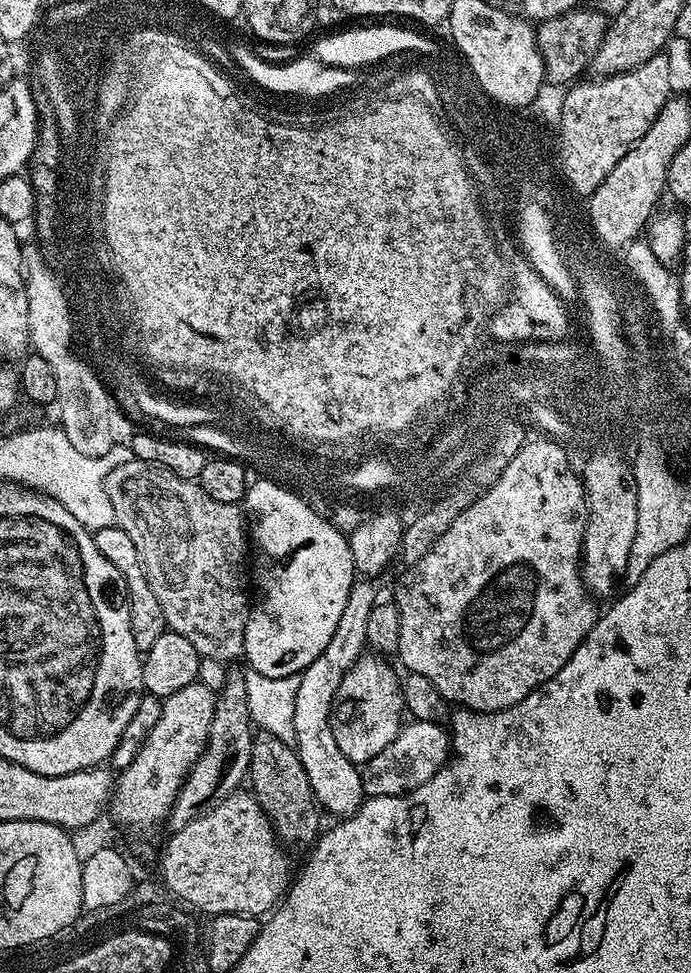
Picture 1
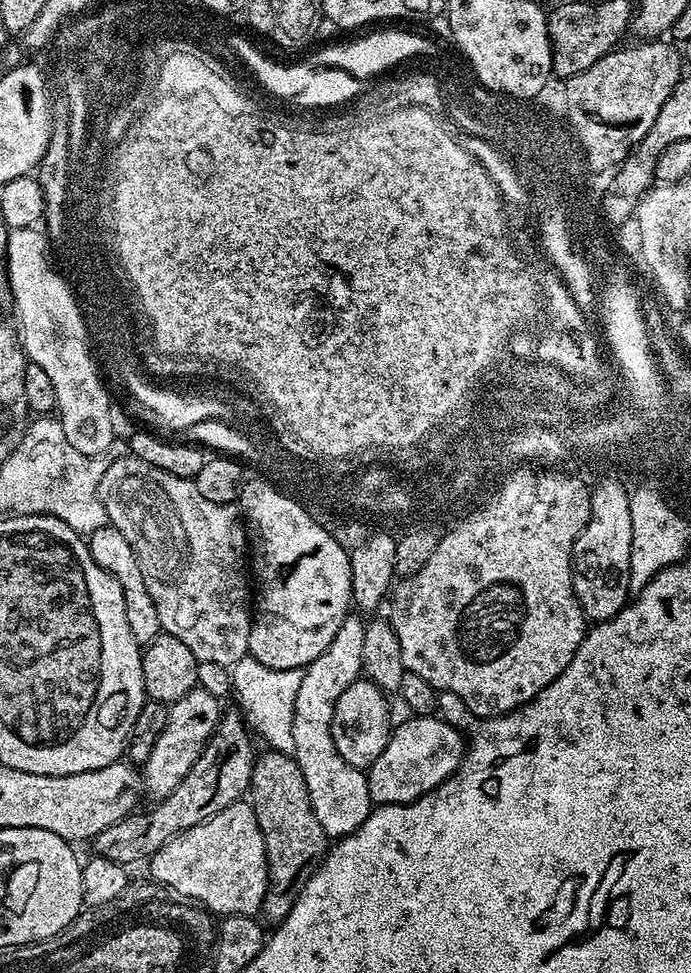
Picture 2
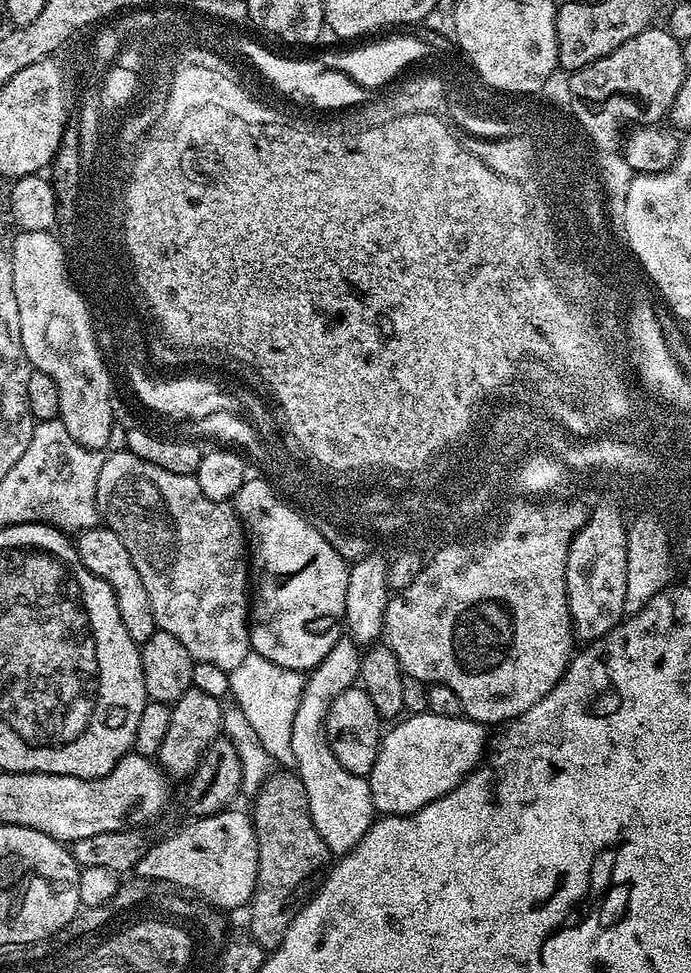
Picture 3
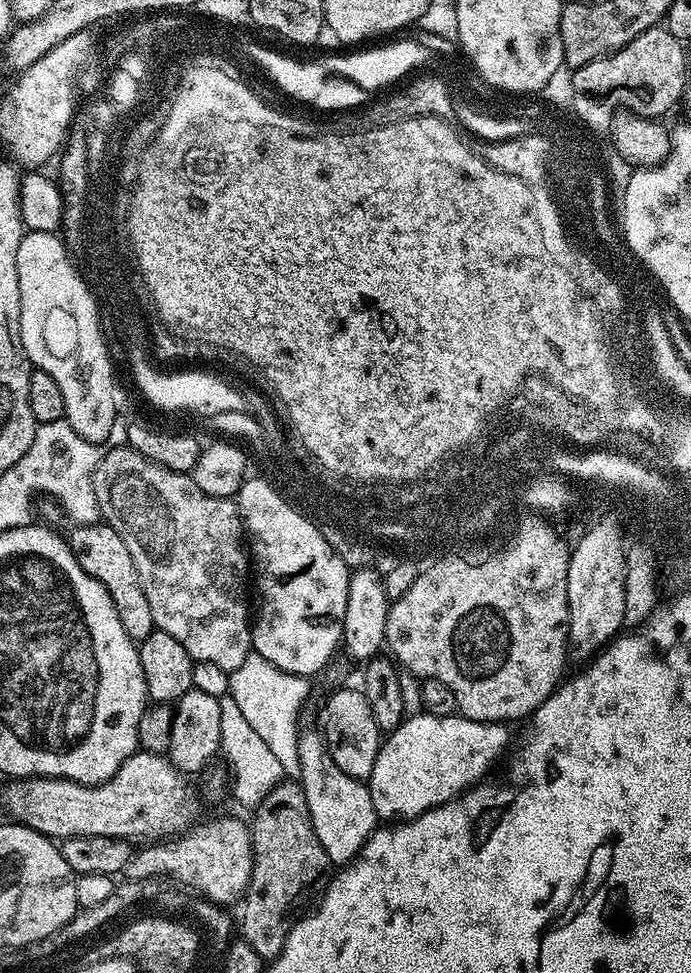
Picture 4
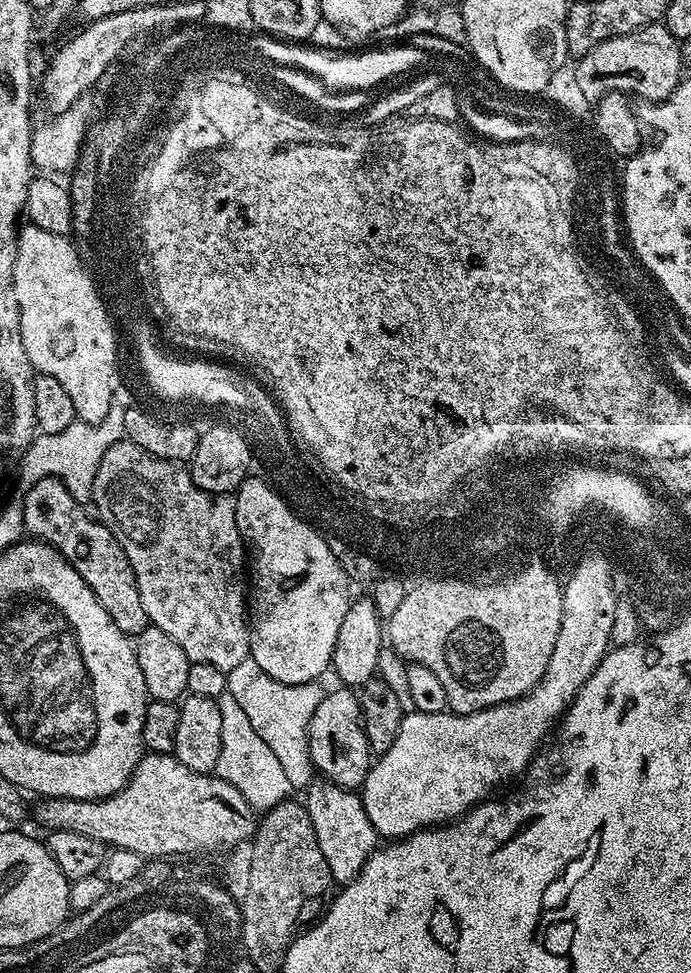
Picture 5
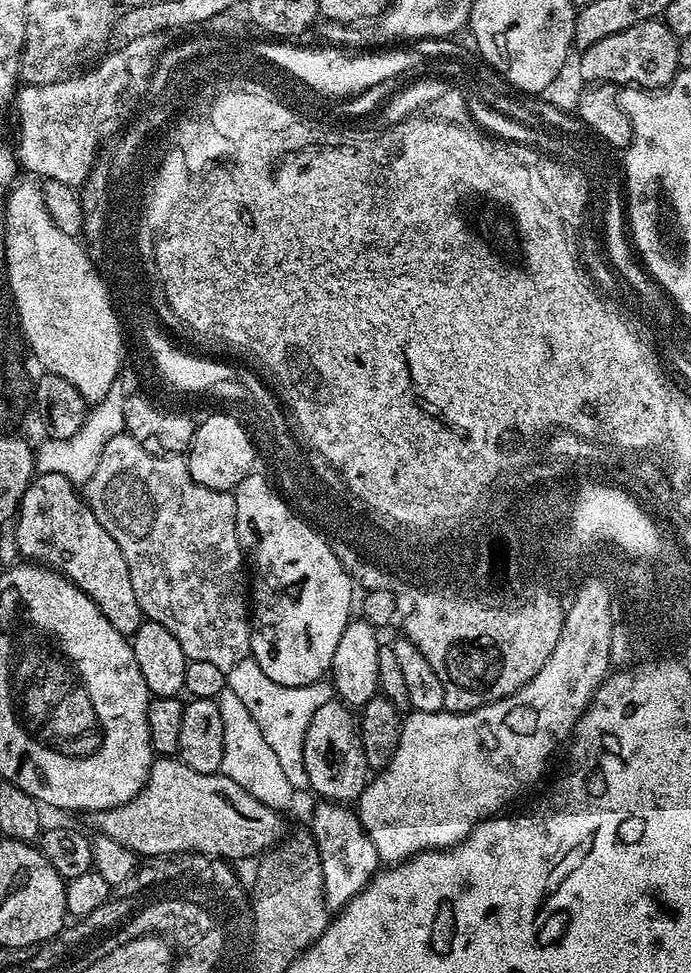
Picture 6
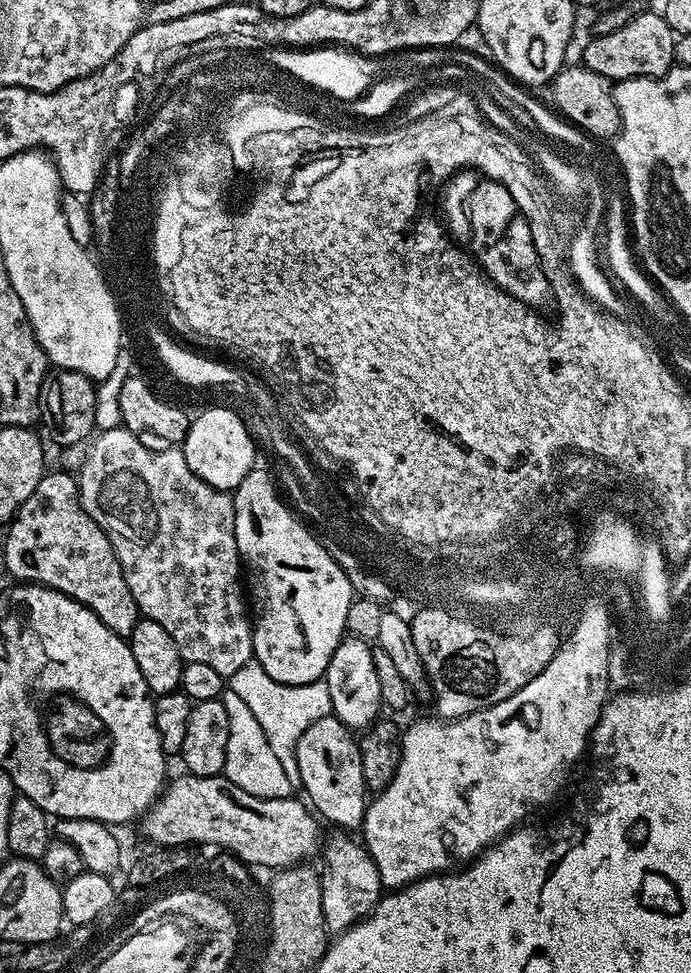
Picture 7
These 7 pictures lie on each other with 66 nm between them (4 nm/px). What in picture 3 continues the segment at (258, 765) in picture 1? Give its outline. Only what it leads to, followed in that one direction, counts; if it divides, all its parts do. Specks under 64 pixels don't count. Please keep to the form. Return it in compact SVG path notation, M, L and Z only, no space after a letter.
M273 771L255 794L254 801L256 805L250 808L250 815L258 842L258 878L252 899L246 905L246 932L258 946L271 950L279 946L290 922L294 922L311 897L314 888L308 883L329 867L330 853L314 826L314 818L310 818L306 786L302 786L295 771Z

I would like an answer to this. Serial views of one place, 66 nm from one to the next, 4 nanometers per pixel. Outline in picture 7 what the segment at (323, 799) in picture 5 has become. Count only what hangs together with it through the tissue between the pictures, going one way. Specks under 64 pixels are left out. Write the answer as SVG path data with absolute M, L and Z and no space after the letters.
M336 834L323 841L322 857L324 868L320 885L322 886L322 914L324 927L329 933L339 934L353 928L358 921L372 915L380 902L382 885L378 866L372 861L372 855L359 839L351 840L351 835Z

